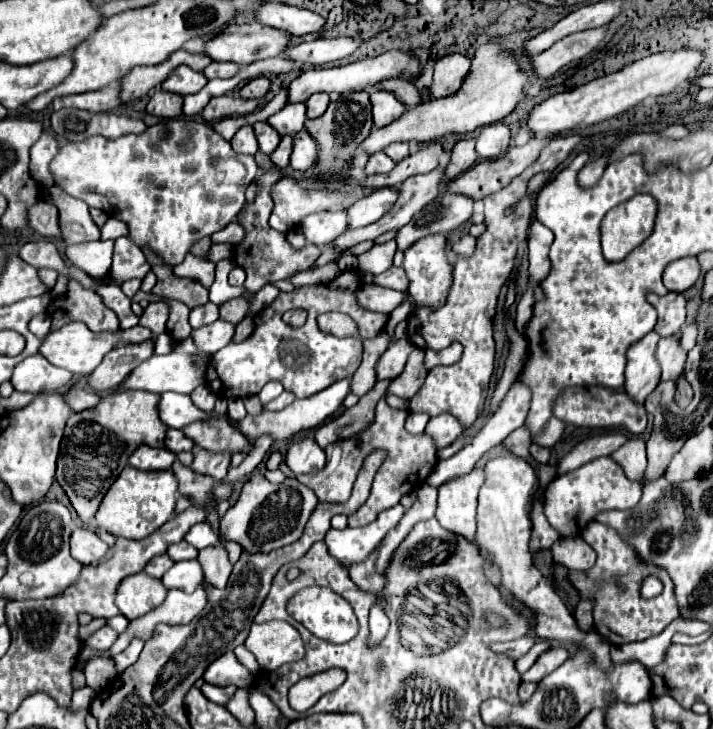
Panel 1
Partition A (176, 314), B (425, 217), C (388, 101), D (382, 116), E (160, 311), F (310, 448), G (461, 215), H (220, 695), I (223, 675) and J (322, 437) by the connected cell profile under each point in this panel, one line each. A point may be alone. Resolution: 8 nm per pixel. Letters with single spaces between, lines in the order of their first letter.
A
B G
C D
E
F
H
I
J

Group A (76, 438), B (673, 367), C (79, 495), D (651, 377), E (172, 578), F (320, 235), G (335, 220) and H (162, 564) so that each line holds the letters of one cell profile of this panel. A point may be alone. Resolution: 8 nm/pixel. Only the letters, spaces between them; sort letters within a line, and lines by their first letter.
A C
B
D
E
F G
H

